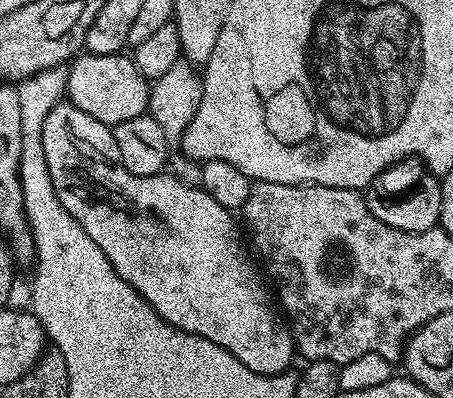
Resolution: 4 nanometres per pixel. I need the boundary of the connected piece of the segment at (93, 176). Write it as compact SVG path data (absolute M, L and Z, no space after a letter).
M67 100L60 102L50 112L50 116L44 118L40 139L52 187L58 200L62 200L62 208L66 208L66 212L70 212L70 216L74 216L74 220L78 220L78 224L82 224L86 236L90 236L90 240L94 240L94 244L98 244L98 248L102 248L102 252L106 252L106 260L110 260L110 264L118 272L118 276L122 276L122 280L126 280L126 284L135 288L147 300L150 308L154 308L154 312L158 312L158 316L162 316L164 322L168 322L174 328L184 330L188 334L197 334L222 348L226 348L226 352L230 352L238 360L242 360L242 364L246 364L246 368L250 368L250 372L283 374L291 367L288 365L292 362L292 354L294 358L294 343L289 323L282 317L281 311L266 285L265 275L261 271L261 275L256 271L255 264L248 259L248 254L244 251L244 246L240 243L239 236L236 235L236 222L232 219L235 218L233 211L222 208L222 204L218 204L218 200L214 200L214 196L210 196L200 186L187 186L182 179L176 177L175 173L161 172L150 176L131 174L118 156L118 144L112 135L112 127L102 124L102 120L94 120L94 116L86 116L86 112L82 112L82 108L78 108L73 102Z

